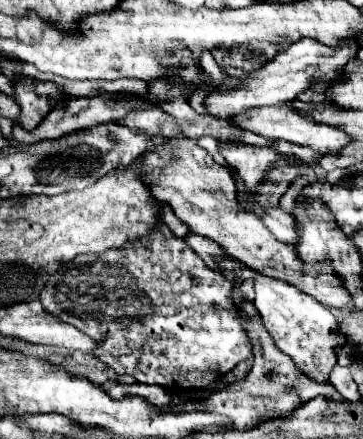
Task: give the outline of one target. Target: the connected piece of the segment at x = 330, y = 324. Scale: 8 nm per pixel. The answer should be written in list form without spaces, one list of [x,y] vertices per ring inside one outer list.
[[[227,255],[217,257],[215,261],[219,263],[219,271],[223,271],[229,277],[235,277],[235,279],[241,279],[241,281],[253,279],[255,309],[259,313],[261,323],[265,325],[265,329],[273,337],[275,345],[295,361],[299,371],[303,371],[305,375],[309,375],[315,381],[327,383],[329,373],[337,363],[335,349],[341,349],[343,343],[345,343],[345,339],[335,333],[337,317],[325,305],[317,303],[307,293],[299,291],[297,287],[293,287],[293,285],[289,285],[281,279],[259,275],[257,271],[251,271],[249,267],[245,267],[243,263],[239,263],[239,261],[235,261]]]

